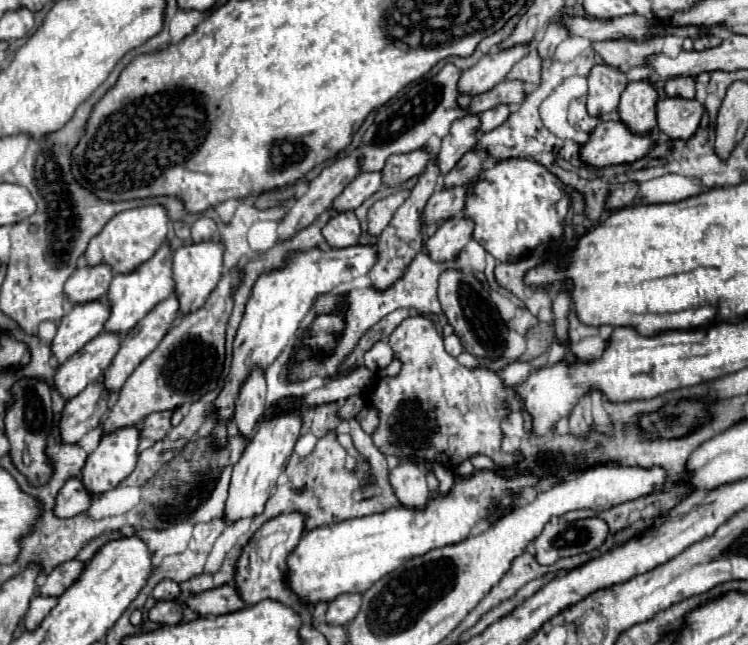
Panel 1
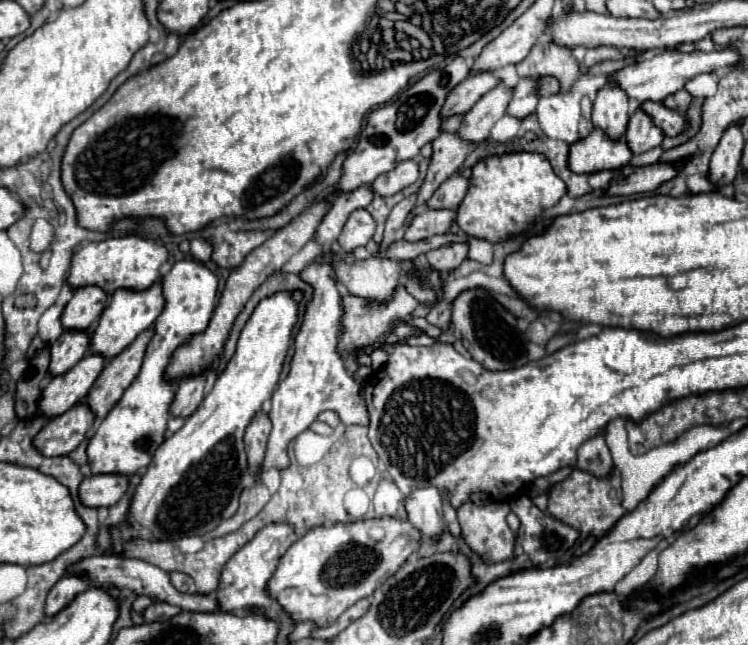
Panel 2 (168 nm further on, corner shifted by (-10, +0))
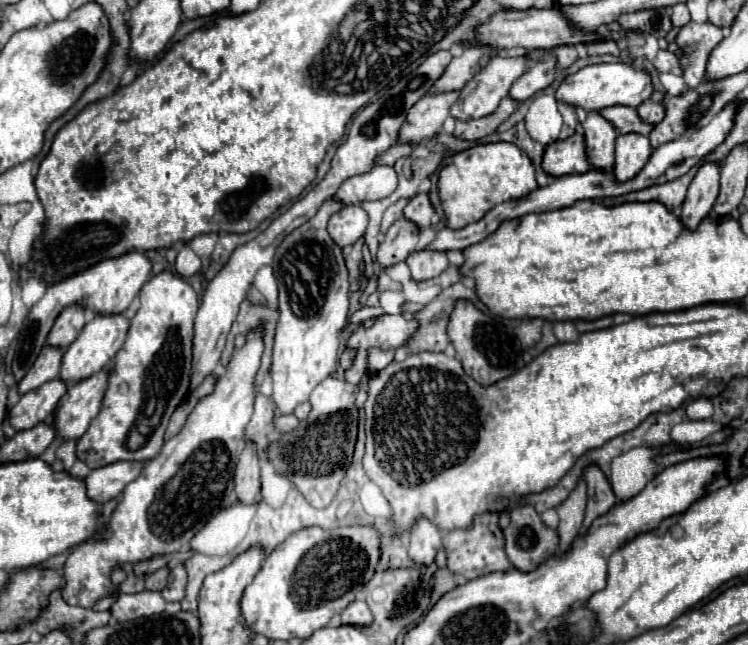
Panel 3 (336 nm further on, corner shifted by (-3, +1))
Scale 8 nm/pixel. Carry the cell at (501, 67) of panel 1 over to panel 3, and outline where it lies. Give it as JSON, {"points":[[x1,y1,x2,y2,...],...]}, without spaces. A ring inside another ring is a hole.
{"points":[[456,91,450,93,434,93,424,95,418,103,414,103,406,115,406,123,398,131,398,143,418,145,442,129,442,123,450,115,452,103,458,99]]}

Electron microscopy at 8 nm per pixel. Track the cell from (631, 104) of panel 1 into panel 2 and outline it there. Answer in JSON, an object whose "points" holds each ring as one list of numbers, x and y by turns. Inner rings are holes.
{"points":[[637,108,627,124,625,132,627,144,631,144,631,150,635,154,657,148,663,142,663,130,657,128,649,114,645,114,641,108]]}

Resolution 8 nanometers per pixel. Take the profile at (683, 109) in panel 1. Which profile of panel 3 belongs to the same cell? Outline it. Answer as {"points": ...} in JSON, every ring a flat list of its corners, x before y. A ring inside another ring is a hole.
{"points":[[614,105,614,107,600,109,598,113,606,121,610,121,620,135,626,135,626,133,642,133,642,135,648,135,648,131,652,131,652,127,648,127,646,123,640,123,640,117,636,115,636,111,632,107]]}

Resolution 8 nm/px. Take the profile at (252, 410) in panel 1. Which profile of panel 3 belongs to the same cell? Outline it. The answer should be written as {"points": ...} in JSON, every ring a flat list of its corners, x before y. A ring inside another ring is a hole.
{"points":[[246,443,240,453,234,473,234,491,242,505,252,505,260,497,260,467,254,443]]}

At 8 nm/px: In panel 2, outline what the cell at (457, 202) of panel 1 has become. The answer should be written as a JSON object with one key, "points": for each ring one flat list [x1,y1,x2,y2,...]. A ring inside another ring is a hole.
{"points":[[425,208,415,216,411,222,411,228,405,230,405,240,423,240,435,234,445,234,449,232,451,224,455,222,455,210,435,210,435,208]]}

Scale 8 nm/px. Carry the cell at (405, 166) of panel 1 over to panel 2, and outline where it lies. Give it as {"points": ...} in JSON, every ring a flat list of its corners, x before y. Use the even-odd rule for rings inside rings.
{"points":[[405,160,403,164,395,166,391,172,385,172,371,184,373,192,379,196,391,196,397,194,399,190,411,186,419,178,419,164,417,160]]}

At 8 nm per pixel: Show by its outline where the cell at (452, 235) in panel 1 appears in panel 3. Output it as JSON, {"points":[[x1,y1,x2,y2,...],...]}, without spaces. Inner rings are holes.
{"points":[[414,251,406,257,406,265,414,281,426,281,438,277,448,267,448,259,440,251]]}

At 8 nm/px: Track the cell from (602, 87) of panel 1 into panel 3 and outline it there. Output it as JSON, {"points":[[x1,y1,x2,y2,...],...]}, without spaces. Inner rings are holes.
{"points":[[596,111,582,123,582,127,590,165,598,171,610,173,614,167,614,141,618,137,616,129]]}

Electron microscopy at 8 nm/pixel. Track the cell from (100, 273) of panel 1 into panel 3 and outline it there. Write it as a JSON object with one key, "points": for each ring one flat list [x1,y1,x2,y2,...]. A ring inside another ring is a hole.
{"points":[[72,305,72,307,64,309,58,315,58,319,56,319,56,323,54,323,54,327,52,327,50,335,48,335,46,345,66,349,78,337,78,333,82,331,84,323,86,323,84,321,84,311,80,307]]}

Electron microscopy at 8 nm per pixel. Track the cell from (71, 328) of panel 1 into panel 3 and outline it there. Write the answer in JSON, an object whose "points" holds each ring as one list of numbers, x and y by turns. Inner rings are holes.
{"points":[[42,347,40,355,36,357,34,365,28,369,28,373,16,383,16,389,20,395,38,389,40,385,44,385,46,381,52,381,58,377,60,373,60,363,62,363,62,353,64,349,58,347]]}

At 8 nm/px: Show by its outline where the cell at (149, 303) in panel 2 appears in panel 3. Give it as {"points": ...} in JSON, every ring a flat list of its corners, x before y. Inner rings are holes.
{"points":[[98,315,96,319,86,323,82,333,76,337,76,341,72,345,68,345,64,351,64,359,62,359,62,367,60,367,60,379,66,385,74,385,82,379,96,375,98,371,110,367,116,351,124,343,126,331,128,331,128,319,124,315,110,315,110,317]]}

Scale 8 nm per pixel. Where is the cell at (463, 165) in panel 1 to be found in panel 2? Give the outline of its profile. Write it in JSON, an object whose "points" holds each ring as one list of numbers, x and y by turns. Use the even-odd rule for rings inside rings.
{"points":[[457,172,457,176,445,180,439,186,439,192,435,192,435,196,431,196,427,206,431,206,431,208,457,208,463,202,467,190,469,190,469,176,463,172]]}

